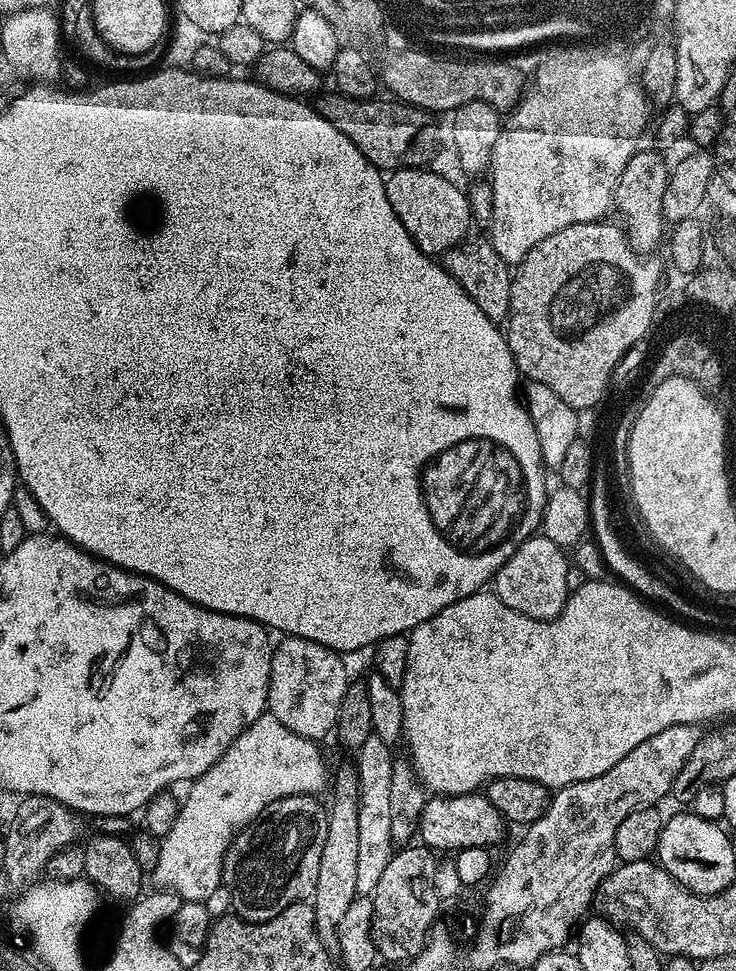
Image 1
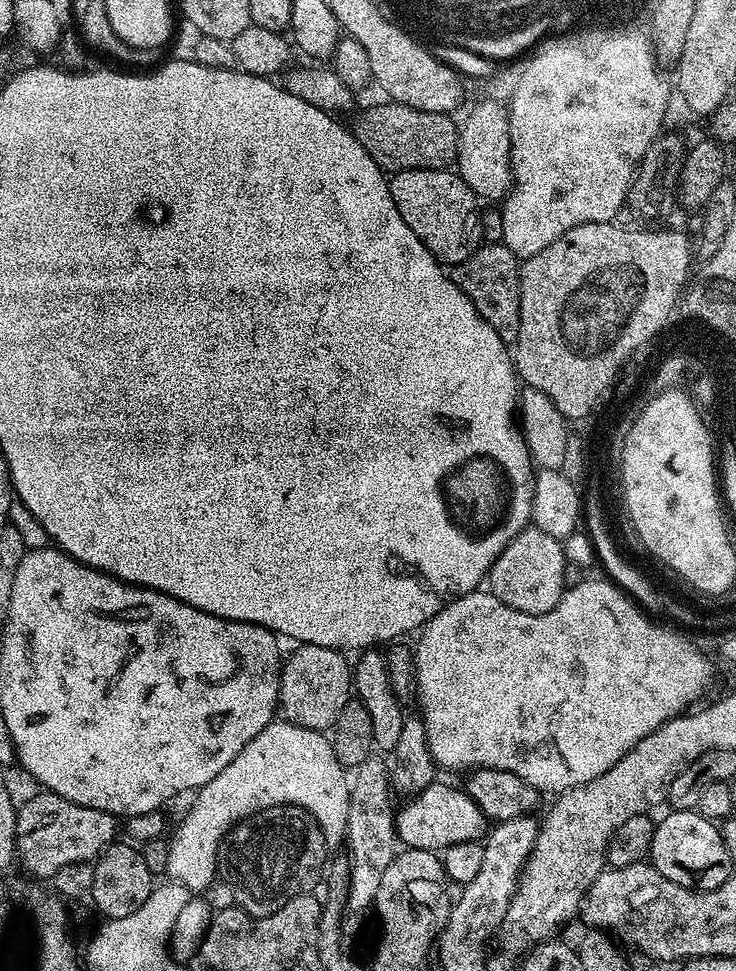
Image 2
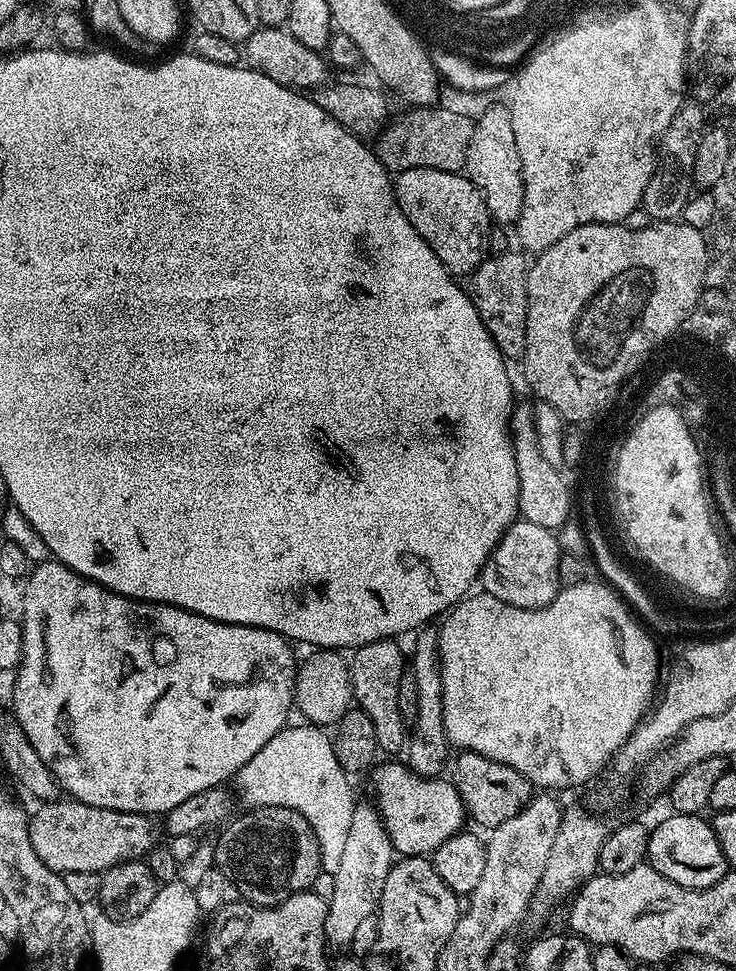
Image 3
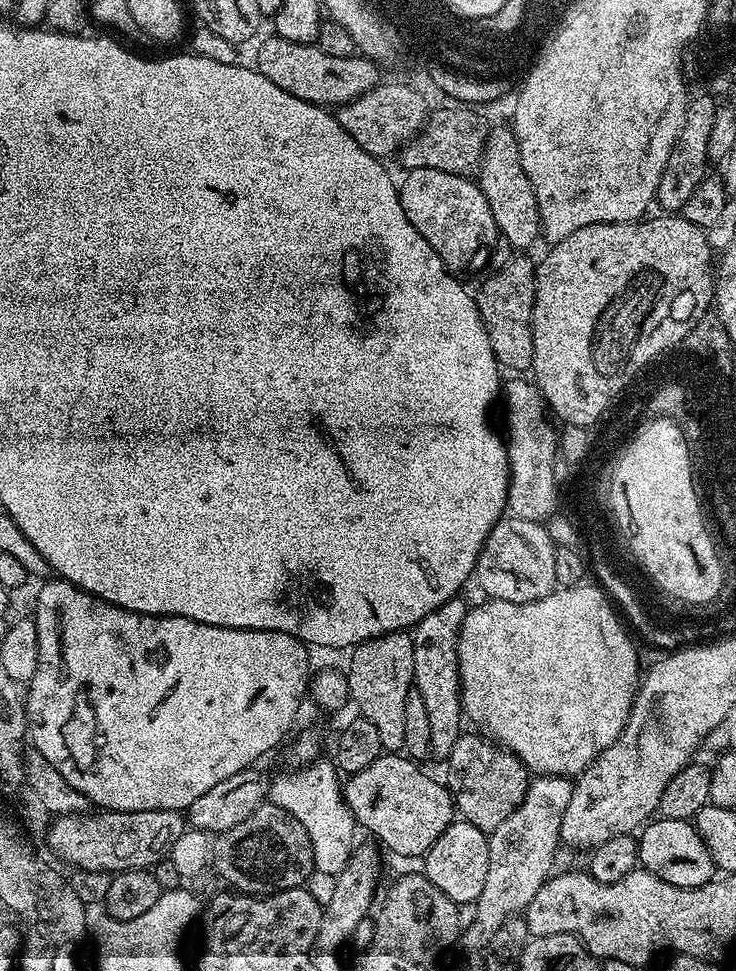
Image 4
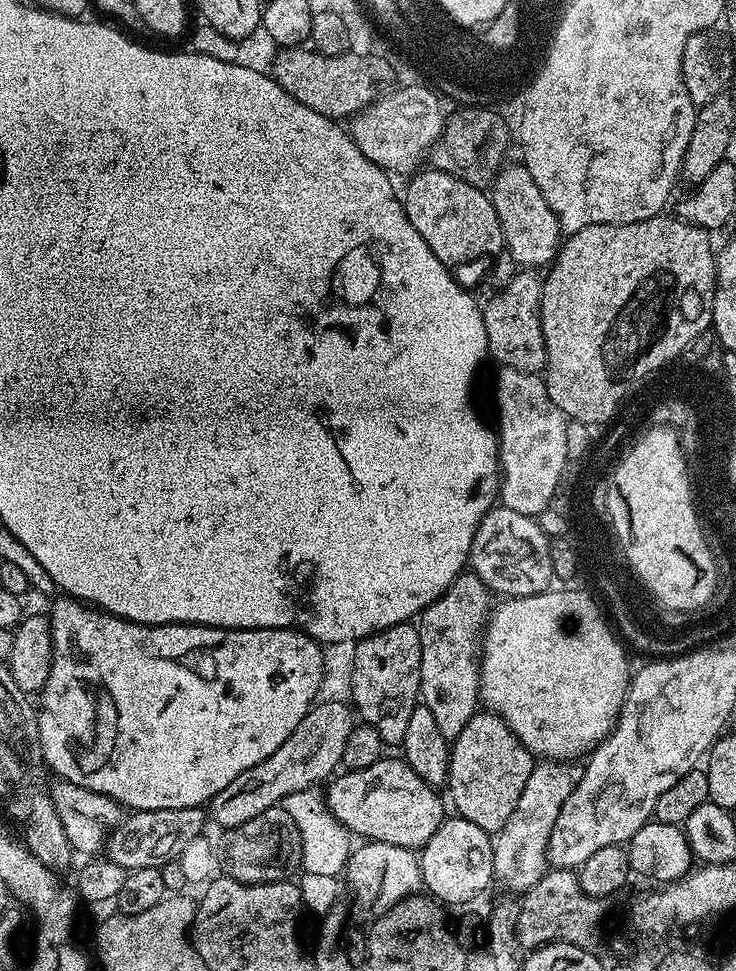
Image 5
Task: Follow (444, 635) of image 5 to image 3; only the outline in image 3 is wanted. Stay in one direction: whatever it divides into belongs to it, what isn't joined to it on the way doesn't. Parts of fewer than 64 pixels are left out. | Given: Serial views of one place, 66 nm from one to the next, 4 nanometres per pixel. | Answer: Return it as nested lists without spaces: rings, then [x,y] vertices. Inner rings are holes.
[[[425,626],[415,633],[416,653],[410,656],[410,671],[418,682],[418,714],[410,724],[410,735],[406,741],[407,767],[414,774],[436,778],[449,767],[450,745],[442,718],[442,678],[440,677],[440,654],[438,632],[435,627]]]

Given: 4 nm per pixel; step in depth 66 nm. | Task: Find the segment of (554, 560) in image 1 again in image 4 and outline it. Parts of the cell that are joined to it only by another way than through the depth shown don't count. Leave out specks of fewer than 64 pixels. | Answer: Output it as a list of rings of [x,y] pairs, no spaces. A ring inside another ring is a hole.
[[[511,514],[505,515],[496,523],[494,530],[486,538],[482,550],[476,559],[474,580],[480,583],[483,594],[489,600],[502,602],[534,602],[546,599],[557,587],[554,578],[554,554],[557,546],[553,543],[553,533],[549,532],[543,523],[526,518],[518,518]]]

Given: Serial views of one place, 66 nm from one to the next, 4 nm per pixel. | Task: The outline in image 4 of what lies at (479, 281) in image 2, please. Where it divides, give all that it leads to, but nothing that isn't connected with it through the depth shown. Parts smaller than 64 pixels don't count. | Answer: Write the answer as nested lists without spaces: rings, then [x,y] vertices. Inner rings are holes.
[[[516,254],[516,257],[513,258],[509,264],[504,264],[500,269],[497,270],[493,276],[488,276],[484,280],[484,285],[480,288],[480,293],[477,291],[475,293],[474,299],[476,302],[476,309],[478,310],[478,314],[482,318],[482,322],[486,326],[486,334],[490,338],[490,350],[494,350],[494,358],[496,359],[497,365],[501,369],[507,370],[509,368],[509,373],[512,374],[524,374],[531,369],[532,359],[534,358],[534,338],[532,337],[532,311],[534,310],[534,298],[536,297],[536,269],[537,265],[535,263],[531,264],[530,261],[527,260],[527,255],[524,254]]]

